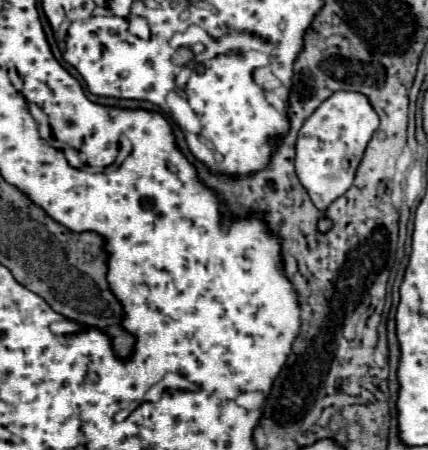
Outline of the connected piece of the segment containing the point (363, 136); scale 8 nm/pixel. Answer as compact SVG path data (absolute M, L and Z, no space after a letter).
M348 90L334 92L304 122L296 142L296 174L302 186L308 190L316 208L326 210L352 186L362 154L378 126L380 116L372 108L372 104L368 104L368 96Z

